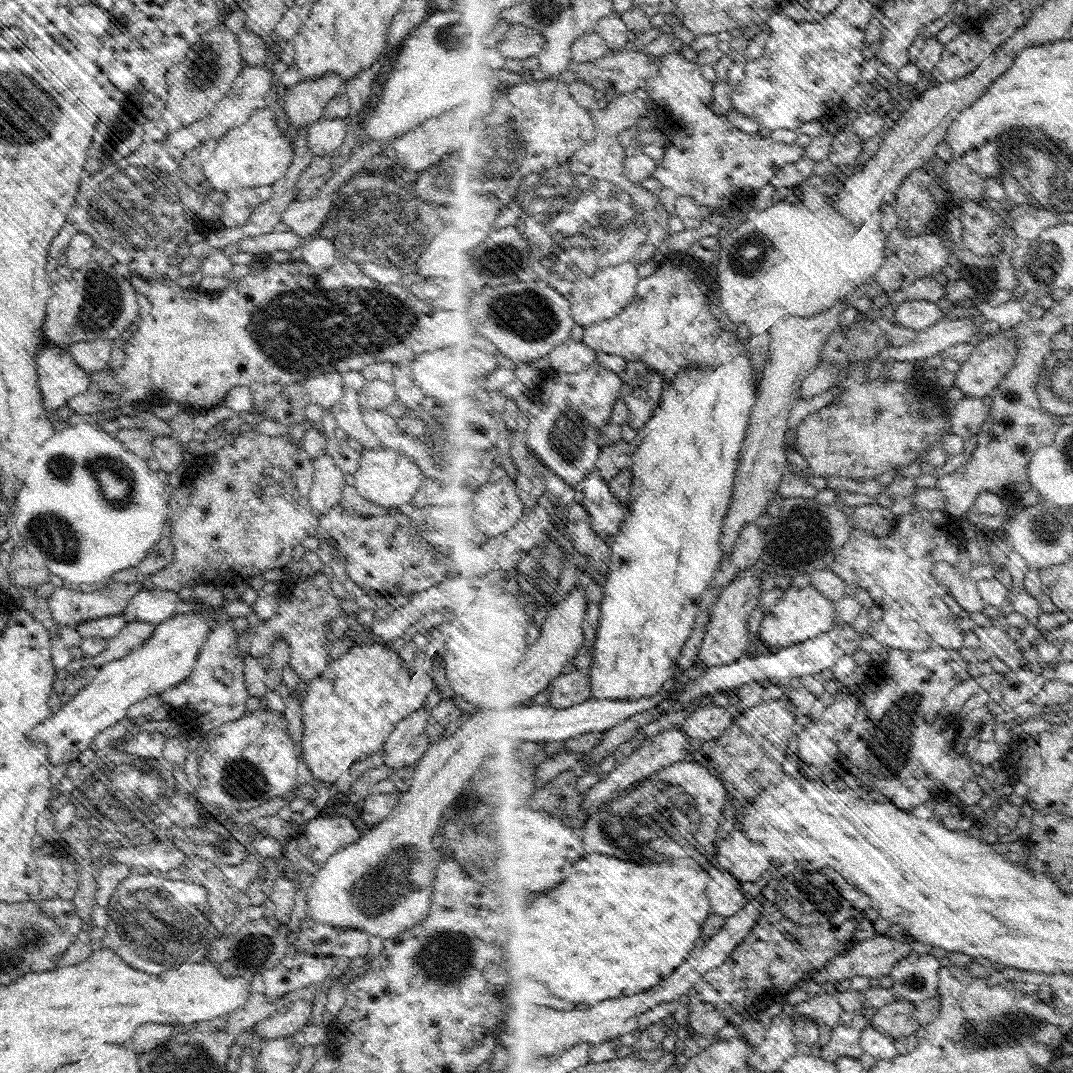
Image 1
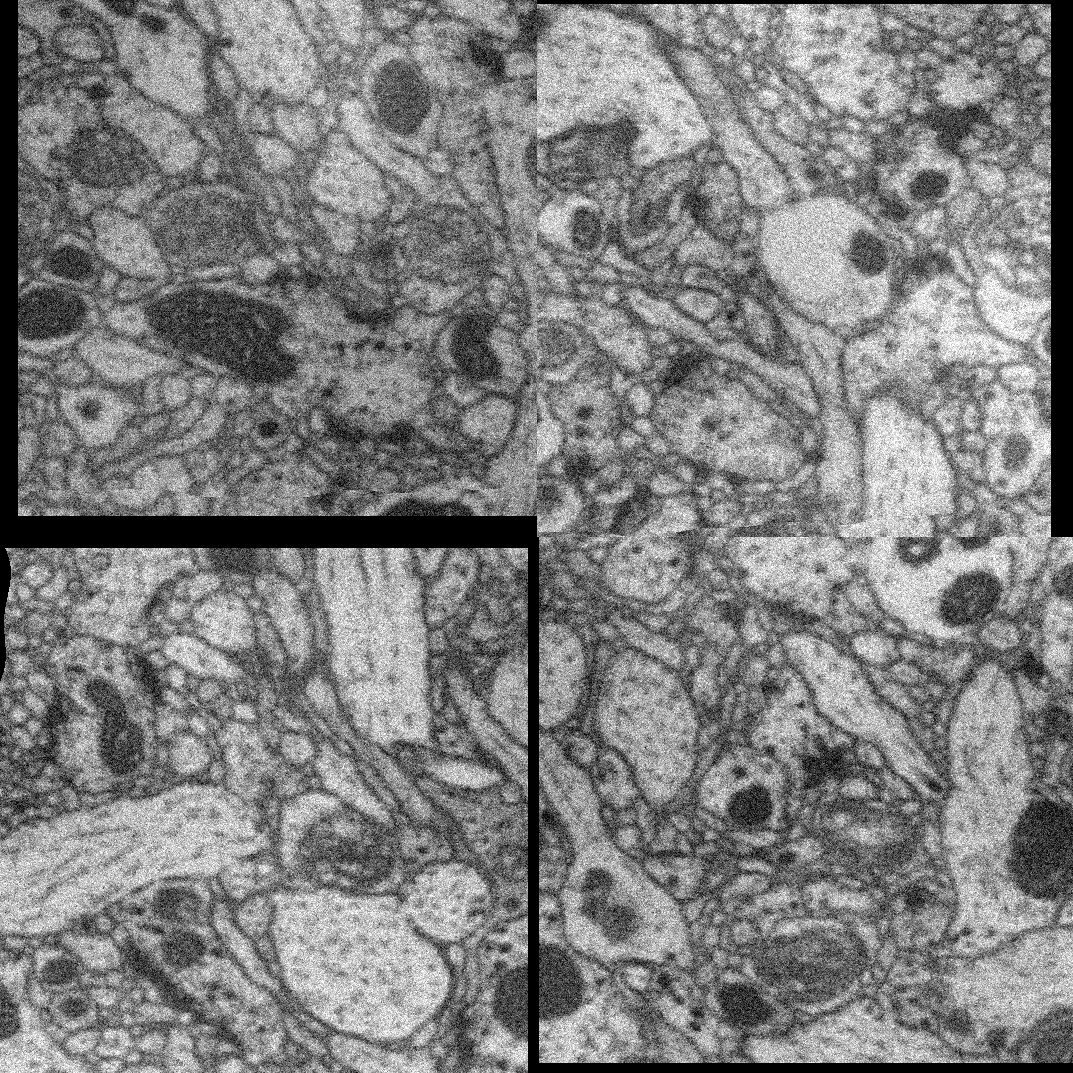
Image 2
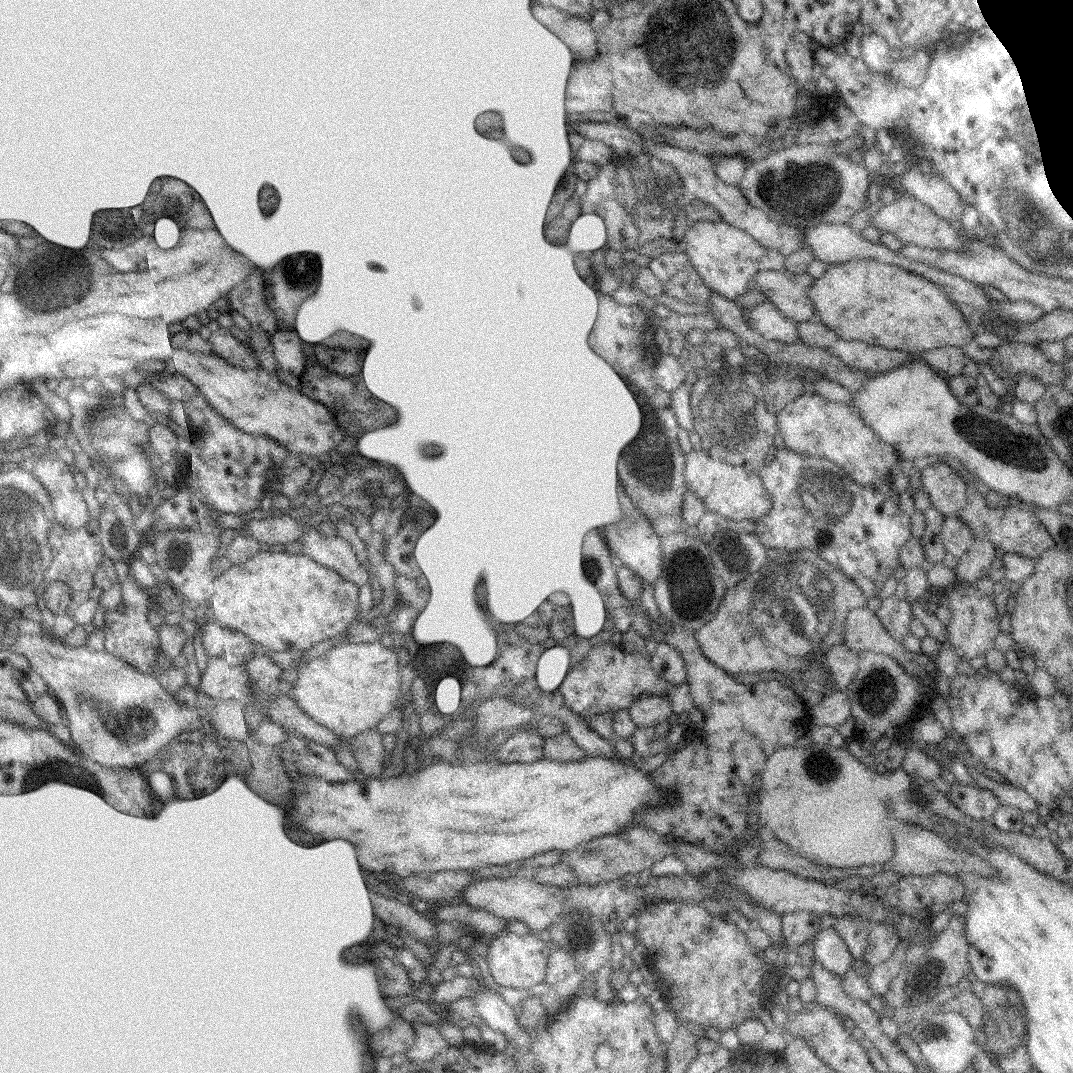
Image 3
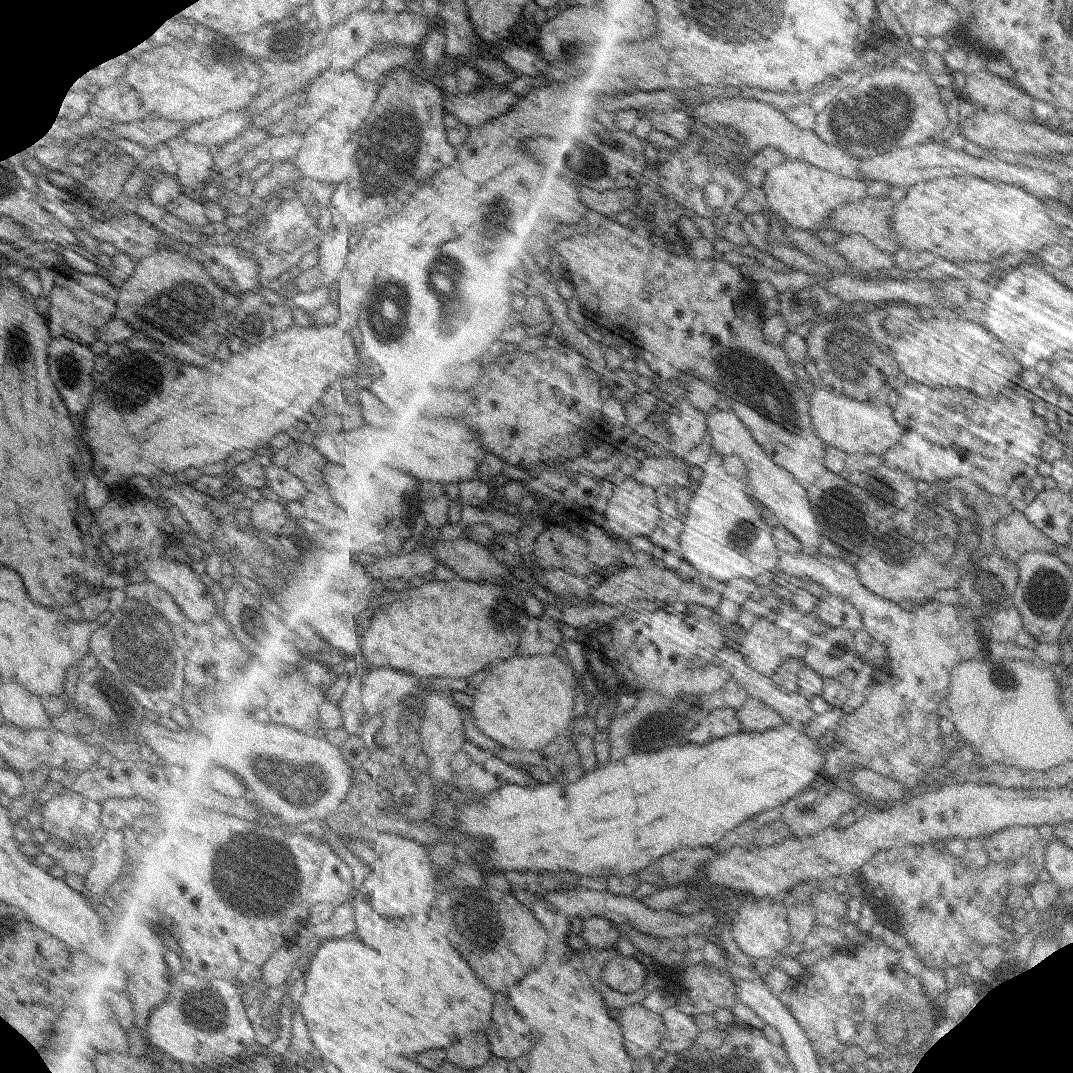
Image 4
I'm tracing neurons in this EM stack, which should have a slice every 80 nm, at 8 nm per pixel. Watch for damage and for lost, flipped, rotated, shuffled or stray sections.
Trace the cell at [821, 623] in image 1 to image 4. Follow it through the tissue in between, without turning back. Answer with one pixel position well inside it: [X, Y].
[760, 930]

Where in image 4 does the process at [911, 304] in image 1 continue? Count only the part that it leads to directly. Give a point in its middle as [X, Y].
[1066, 870]

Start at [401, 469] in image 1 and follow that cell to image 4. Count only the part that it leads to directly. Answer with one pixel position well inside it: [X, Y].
[633, 512]

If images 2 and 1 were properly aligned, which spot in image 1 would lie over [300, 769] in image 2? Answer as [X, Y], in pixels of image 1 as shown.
[706, 745]

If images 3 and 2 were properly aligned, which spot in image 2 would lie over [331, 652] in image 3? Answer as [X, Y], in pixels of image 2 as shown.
[580, 687]

